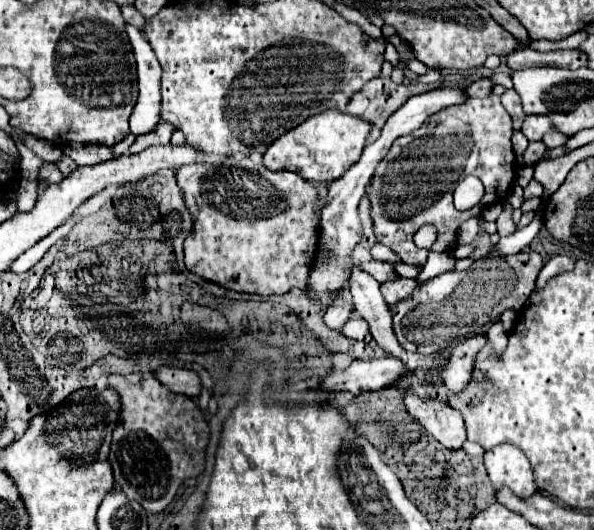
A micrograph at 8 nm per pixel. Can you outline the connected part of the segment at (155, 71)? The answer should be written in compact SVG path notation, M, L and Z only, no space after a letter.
M126 26L130 44L134 48L134 56L138 62L138 102L130 116L130 132L134 136L150 134L162 122L160 118L160 76L162 68L154 50L142 32L134 26Z

